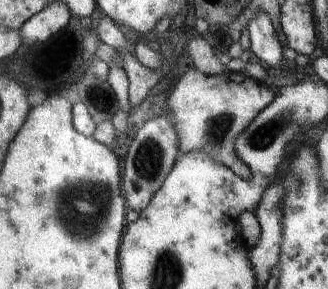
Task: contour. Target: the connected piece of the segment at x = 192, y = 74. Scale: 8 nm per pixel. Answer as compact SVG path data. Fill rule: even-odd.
M189 69L179 77L174 90L168 96L168 108L172 112L174 127L180 136L181 153L204 150L210 158L216 158L228 166L234 174L247 178L251 170L236 156L234 142L250 126L250 122L275 98L277 90L254 80L245 72L224 72L212 76L198 69Z

